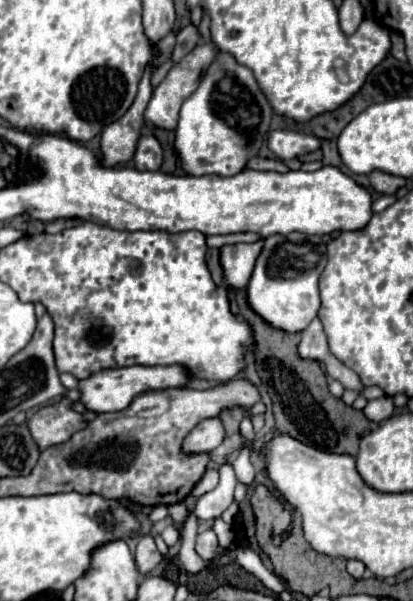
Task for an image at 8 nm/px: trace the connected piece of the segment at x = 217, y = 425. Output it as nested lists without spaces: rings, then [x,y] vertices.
[[[220,416],[202,420],[184,440],[184,450],[186,452],[210,452],[222,444],[224,436],[226,436],[226,430],[224,430]]]

